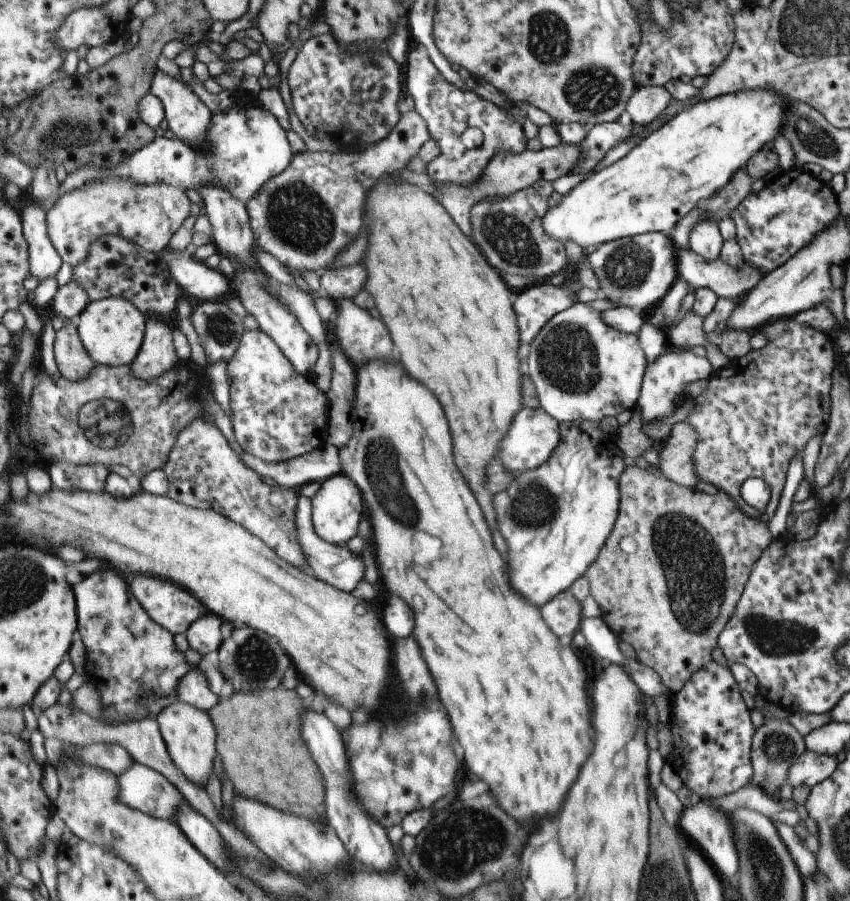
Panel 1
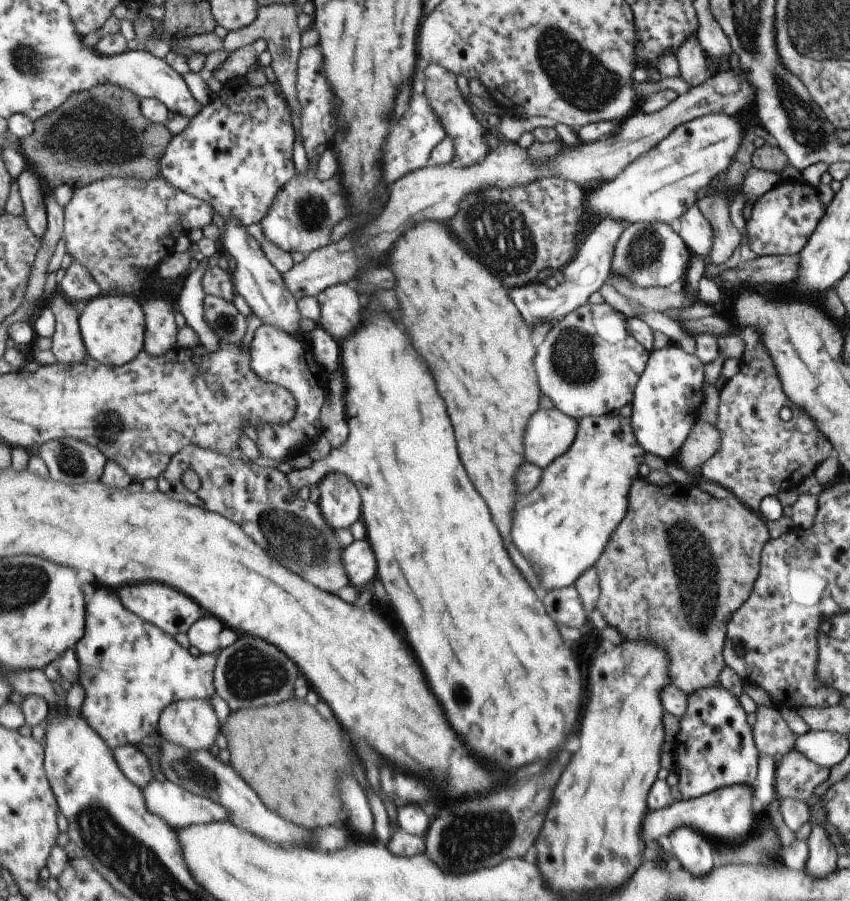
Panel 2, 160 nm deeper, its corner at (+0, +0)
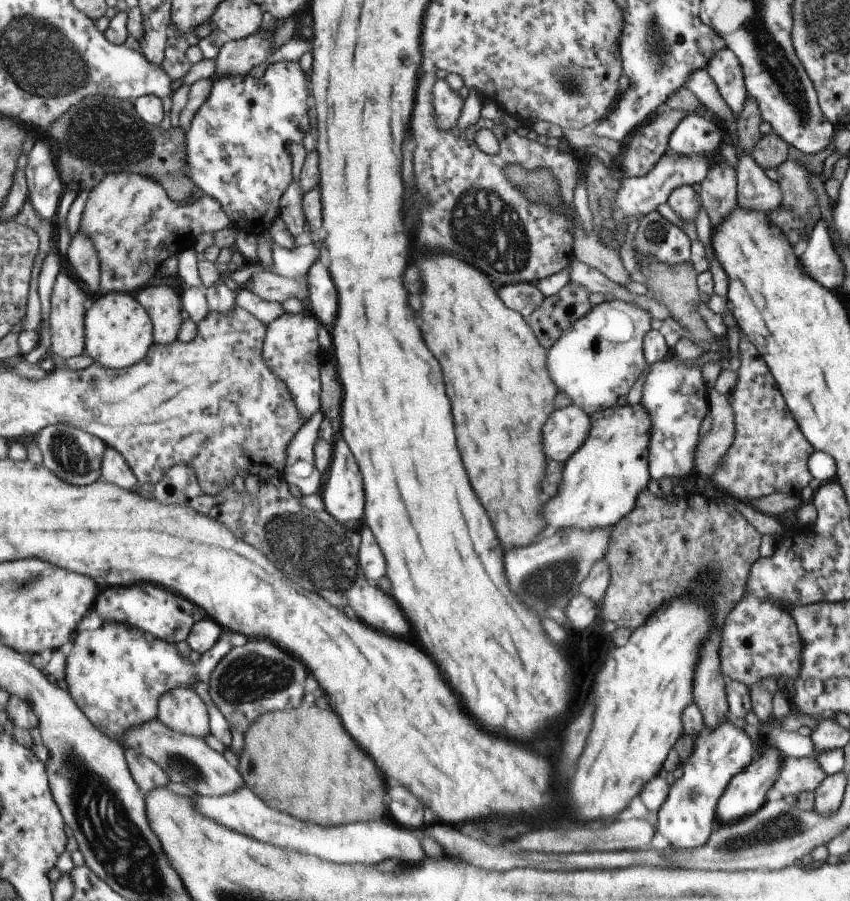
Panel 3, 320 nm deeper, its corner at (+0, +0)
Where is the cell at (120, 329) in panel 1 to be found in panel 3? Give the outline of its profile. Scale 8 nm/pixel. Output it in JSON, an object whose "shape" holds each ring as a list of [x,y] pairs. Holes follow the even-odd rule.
{"shape":[[[101,293],[93,297],[86,312],[84,337],[85,354],[105,368],[117,370],[139,364],[155,343],[152,317],[132,293]]]}

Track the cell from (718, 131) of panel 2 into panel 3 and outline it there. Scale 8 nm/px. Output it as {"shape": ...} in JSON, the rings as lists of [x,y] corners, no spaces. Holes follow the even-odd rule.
{"shape":[[[687,113],[673,128],[668,140],[668,150],[675,151],[678,155],[703,155],[719,151],[721,138],[725,140],[726,134],[723,127],[714,119],[705,118],[695,113]]]}

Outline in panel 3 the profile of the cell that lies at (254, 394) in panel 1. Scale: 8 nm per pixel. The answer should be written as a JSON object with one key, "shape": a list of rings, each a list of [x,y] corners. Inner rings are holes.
{"shape":[[[309,310],[287,313],[268,324],[264,357],[268,367],[288,384],[296,405],[309,420],[322,408],[322,376],[325,354],[320,345],[319,330],[323,324]]]}

